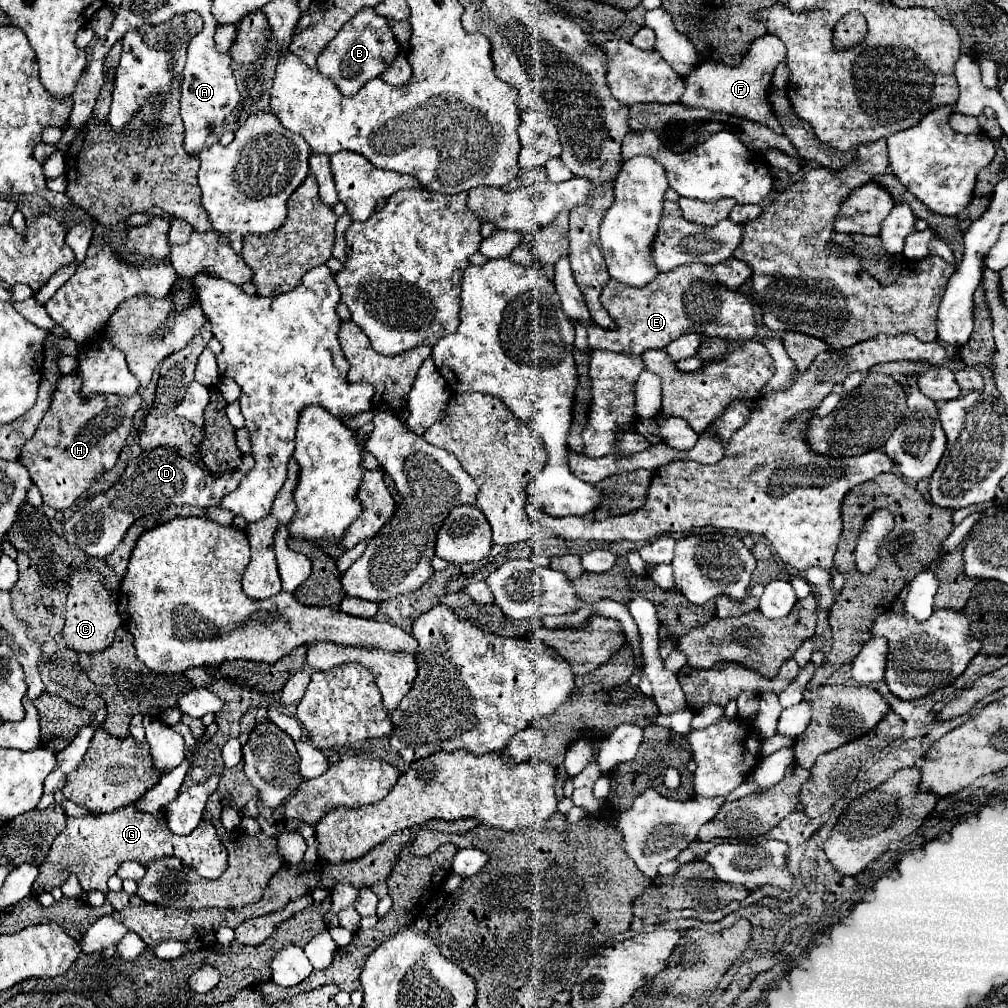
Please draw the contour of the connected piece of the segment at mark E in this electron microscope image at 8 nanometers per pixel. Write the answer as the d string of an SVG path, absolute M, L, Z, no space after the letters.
M691 264L691 266L677 266L675 270L661 272L651 284L645 288L631 288L625 284L619 284L617 280L609 280L607 288L601 294L603 308L611 314L611 318L617 322L617 330L603 330L601 326L587 328L589 334L589 348L599 350L613 350L619 354L643 354L643 350L649 348L665 348L669 342L679 338L687 332L699 332L703 336L719 336L725 340L745 340L753 338L755 322L753 322L753 306L751 300L745 294L739 294L735 290L727 290L717 282L717 278L709 272L703 264Z

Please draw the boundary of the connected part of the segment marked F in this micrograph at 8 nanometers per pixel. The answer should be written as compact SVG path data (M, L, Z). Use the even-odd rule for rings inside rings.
M765 34L751 44L747 56L739 66L731 68L719 62L701 62L691 74L683 78L685 94L681 96L679 102L685 104L687 108L705 108L709 112L723 112L765 124L773 132L783 132L779 120L775 120L775 114L771 112L771 102L769 102L773 70L783 60L785 60L785 44L777 36Z

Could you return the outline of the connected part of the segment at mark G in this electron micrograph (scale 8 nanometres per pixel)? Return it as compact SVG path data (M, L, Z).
M129 804L117 812L103 816L87 814L81 818L69 818L65 830L59 832L59 836L51 844L45 862L39 866L35 884L49 892L55 886L63 886L63 880L67 880L67 876L77 876L83 890L101 890L103 894L107 894L107 880L117 872L117 866L121 862L133 860L147 866L149 862L165 856L177 856L185 860L185 864L195 868L203 878L219 878L227 870L227 850L219 842L215 826L211 822L201 820L195 832L177 836L169 830L165 812L149 814L137 810L135 804Z

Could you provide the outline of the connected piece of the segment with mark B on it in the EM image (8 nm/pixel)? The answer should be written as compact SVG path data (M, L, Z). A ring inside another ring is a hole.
M363 8L339 30L339 34L319 54L317 66L319 72L323 72L323 76L327 76L331 82L337 84L343 96L355 96L365 86L367 80L387 70L389 64L395 60L395 56L397 56L397 42L387 20L375 14L373 8Z

